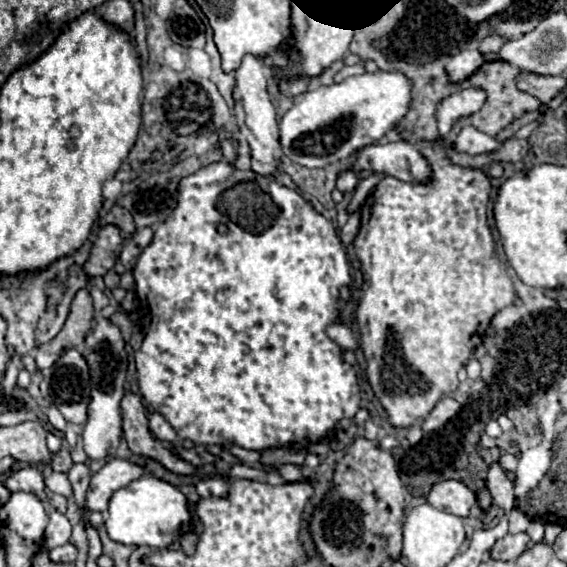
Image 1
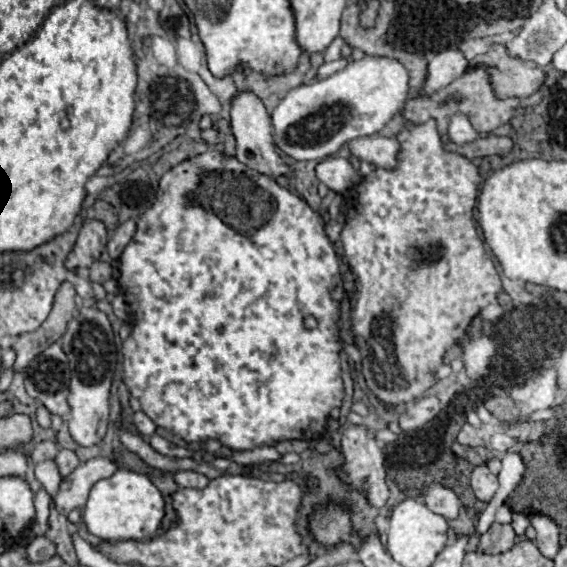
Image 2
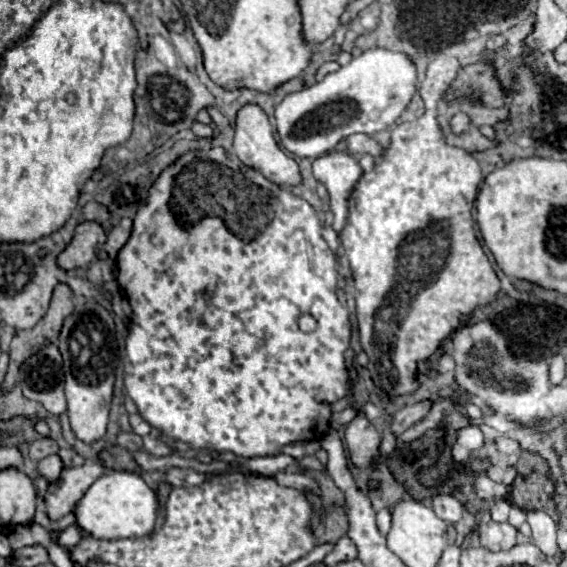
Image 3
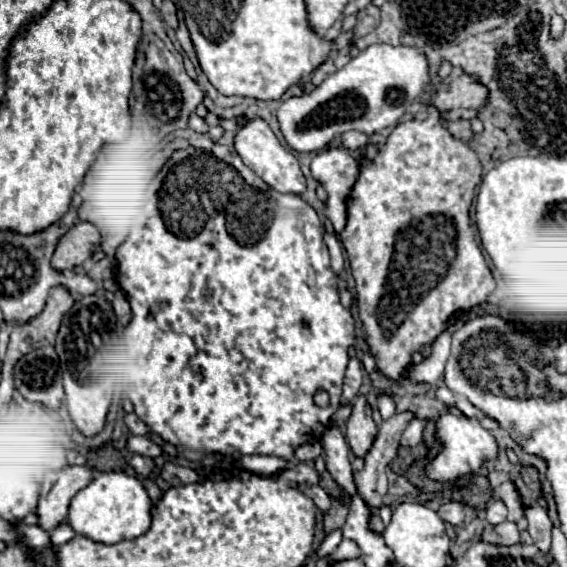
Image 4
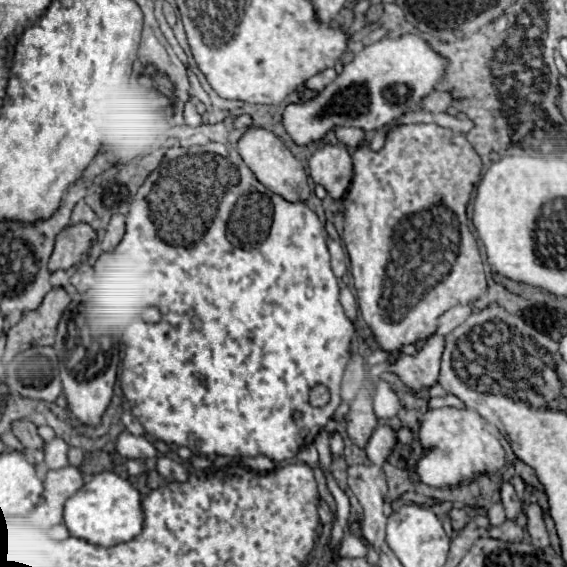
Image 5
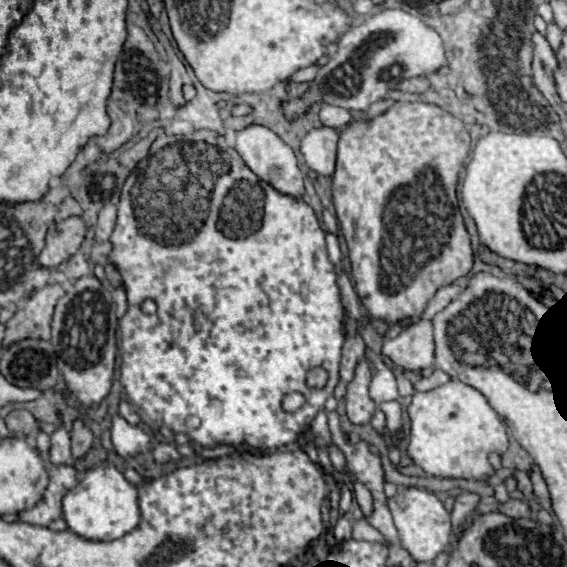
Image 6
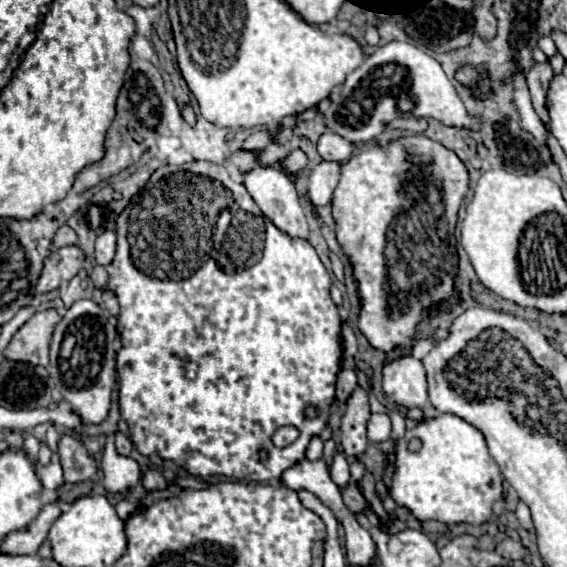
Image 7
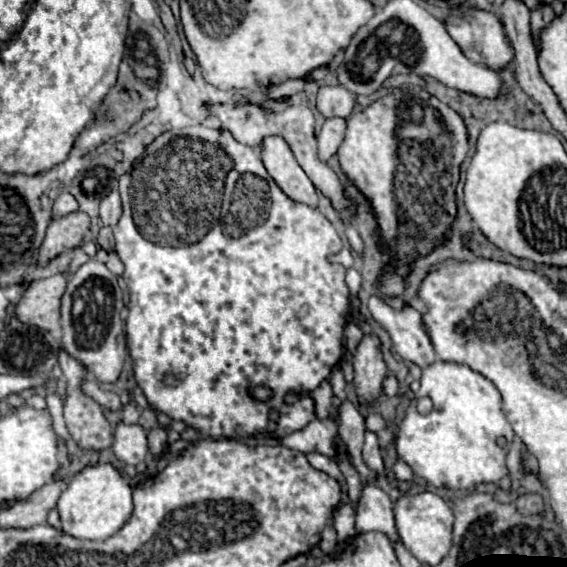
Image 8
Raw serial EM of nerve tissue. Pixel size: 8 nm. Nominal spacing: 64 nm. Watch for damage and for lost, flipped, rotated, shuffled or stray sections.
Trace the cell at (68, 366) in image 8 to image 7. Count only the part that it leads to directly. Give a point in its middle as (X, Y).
(79, 466)

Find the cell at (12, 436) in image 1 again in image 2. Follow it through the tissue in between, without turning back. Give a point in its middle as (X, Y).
(13, 433)

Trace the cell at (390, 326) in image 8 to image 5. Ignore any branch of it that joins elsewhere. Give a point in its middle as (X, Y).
(419, 372)

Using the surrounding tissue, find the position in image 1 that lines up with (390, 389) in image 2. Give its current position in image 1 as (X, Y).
(404, 394)

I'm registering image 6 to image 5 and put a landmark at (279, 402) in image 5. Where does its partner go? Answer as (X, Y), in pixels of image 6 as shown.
(278, 388)

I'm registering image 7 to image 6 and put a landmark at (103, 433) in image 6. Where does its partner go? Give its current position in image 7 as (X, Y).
(97, 461)

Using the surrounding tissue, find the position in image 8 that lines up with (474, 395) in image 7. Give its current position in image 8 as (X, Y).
(484, 351)

